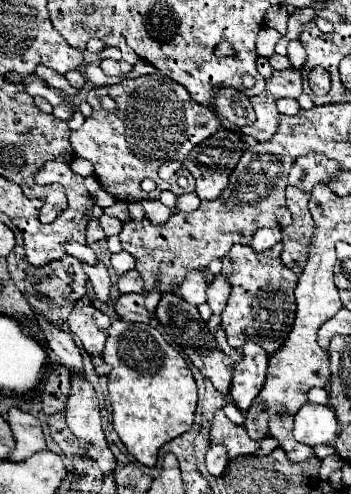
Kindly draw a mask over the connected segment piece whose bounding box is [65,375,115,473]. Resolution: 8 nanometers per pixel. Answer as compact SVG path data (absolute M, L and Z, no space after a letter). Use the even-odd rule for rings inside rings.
M71 375L69 401L65 403L65 421L87 455L99 463L101 471L111 473L115 469L115 459L101 429L99 401L93 385L83 375Z

